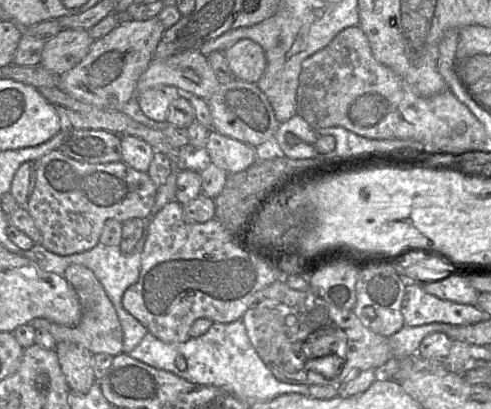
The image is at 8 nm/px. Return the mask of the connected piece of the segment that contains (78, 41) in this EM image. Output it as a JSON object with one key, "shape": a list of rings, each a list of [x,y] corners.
{"shape":[[[62,29],[45,41],[40,65],[58,75],[64,74],[86,56],[94,41],[88,30]]]}

